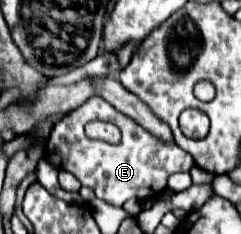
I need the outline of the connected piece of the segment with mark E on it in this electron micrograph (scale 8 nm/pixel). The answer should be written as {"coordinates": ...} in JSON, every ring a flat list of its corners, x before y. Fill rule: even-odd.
{"coordinates":[[96,96,90,98,86,104,70,112,64,120,60,120,46,146,46,160,60,170,72,172,82,186,88,186,94,190,96,198,106,200,114,206,122,206,128,198,146,200,154,198,154,194,162,194,166,188,166,180,174,172,188,172,194,166,192,156,188,152,180,150,176,144,164,144,162,140,156,140,144,132,142,126,138,126,134,120,128,120,128,116,116,112,104,98],[92,120,104,120,112,122,122,130,122,144,112,146,100,140,92,140,84,134,84,126]]}

